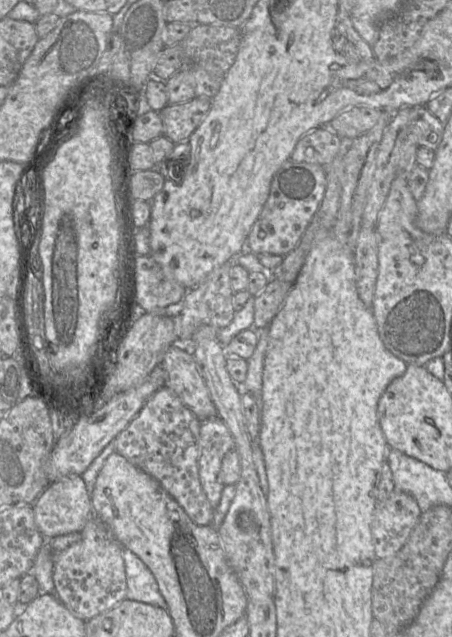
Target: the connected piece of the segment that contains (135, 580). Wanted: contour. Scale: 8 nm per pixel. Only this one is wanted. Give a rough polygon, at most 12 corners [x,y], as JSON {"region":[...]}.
{"region":[[122,549],[126,598],[167,610],[142,560]]}

